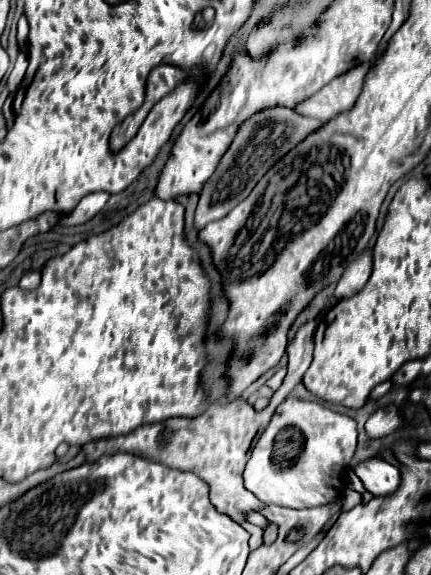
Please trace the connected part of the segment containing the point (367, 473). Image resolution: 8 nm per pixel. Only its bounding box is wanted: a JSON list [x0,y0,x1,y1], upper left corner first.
[354,456,401,503]

